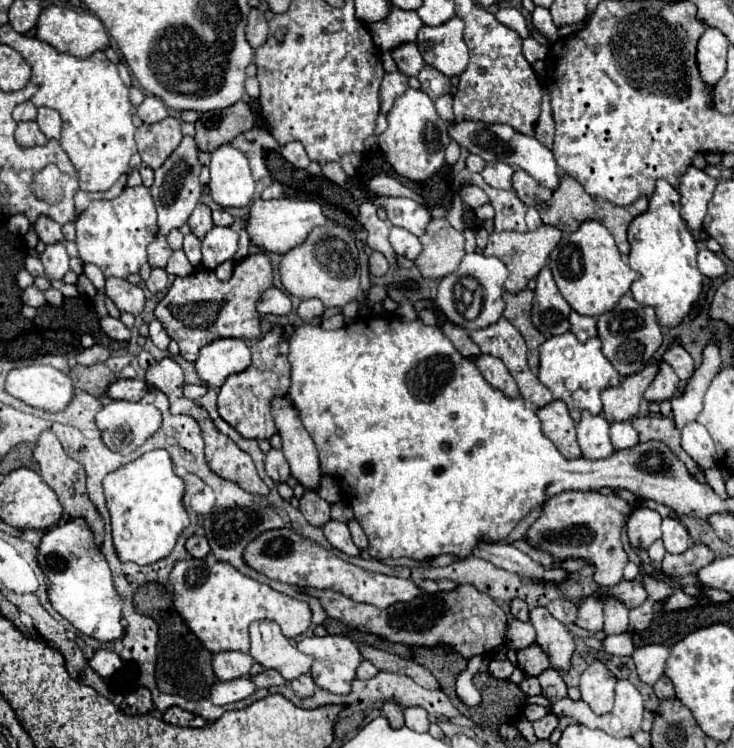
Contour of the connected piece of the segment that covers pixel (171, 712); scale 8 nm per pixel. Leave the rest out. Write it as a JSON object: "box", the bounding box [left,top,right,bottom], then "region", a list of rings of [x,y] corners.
{"box":[162,707,208,727],"region":[[[170,707],[170,709],[166,709],[162,719],[164,719],[166,723],[172,723],[172,725],[182,725],[182,727],[204,727],[204,725],[208,725],[202,717],[192,715],[190,711],[180,709],[180,707]]]}

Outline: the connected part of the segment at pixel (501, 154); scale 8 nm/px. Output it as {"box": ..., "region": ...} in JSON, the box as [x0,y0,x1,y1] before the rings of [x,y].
{"box":[448,121,560,189],"region":[[[456,121],[448,127],[448,133],[460,147],[468,149],[470,153],[480,155],[488,163],[504,161],[508,165],[516,165],[516,167],[524,169],[546,189],[556,189],[560,183],[560,171],[556,165],[554,151],[550,147],[546,147],[544,143],[540,143],[536,137],[522,135],[508,125],[484,125],[482,121]]]}

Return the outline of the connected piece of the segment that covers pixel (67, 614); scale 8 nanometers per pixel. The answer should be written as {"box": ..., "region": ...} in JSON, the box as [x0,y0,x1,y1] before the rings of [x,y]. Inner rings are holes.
{"box":[38,517,124,643],"region":[[[82,517],[70,519],[66,525],[56,525],[44,533],[38,547],[38,563],[50,579],[50,603],[64,619],[68,619],[84,635],[104,643],[122,637],[124,597],[116,591],[108,561],[94,545],[92,531]]]}

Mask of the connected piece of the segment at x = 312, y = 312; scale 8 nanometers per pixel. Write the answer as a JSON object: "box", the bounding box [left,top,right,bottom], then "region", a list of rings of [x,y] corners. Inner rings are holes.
{"box":[298,299,324,321],"region":[[[304,299],[298,307],[298,315],[304,321],[312,321],[316,317],[322,317],[322,313],[324,313],[324,305],[320,299]]]}

